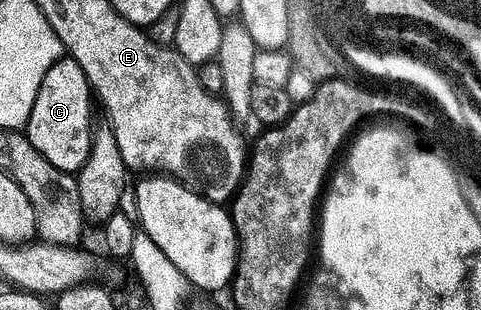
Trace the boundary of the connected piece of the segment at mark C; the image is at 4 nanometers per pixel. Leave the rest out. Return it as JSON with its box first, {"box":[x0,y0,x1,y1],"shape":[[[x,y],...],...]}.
{"box":[27,57,95,176],"shape":[[[63,57],[53,65],[51,72],[47,72],[47,76],[43,76],[43,88],[39,88],[39,96],[35,96],[35,108],[31,108],[31,120],[27,127],[27,135],[31,144],[42,153],[55,166],[65,173],[77,176],[87,164],[87,160],[91,156],[91,148],[93,147],[93,136],[95,133],[95,125],[93,126],[93,102],[95,106],[95,91],[87,80],[87,72],[83,72],[83,68],[79,68],[79,64],[71,57]]]}

